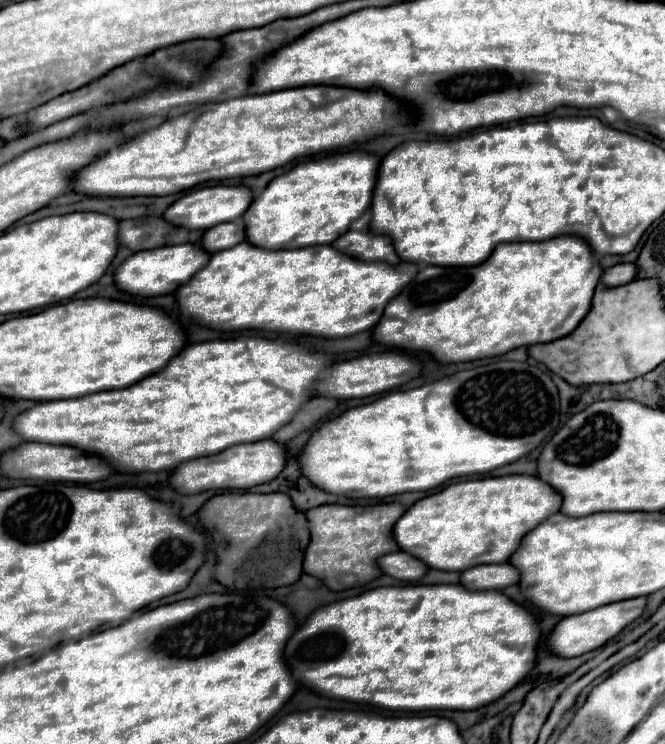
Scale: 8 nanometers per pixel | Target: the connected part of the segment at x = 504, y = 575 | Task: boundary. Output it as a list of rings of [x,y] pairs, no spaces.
[[[508,562],[474,566],[462,574],[462,586],[468,590],[502,590],[518,580],[520,574],[516,574],[516,568],[508,566]]]

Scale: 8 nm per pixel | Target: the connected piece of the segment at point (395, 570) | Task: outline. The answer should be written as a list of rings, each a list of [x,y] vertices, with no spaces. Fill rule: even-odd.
[[[408,552],[386,554],[378,560],[378,566],[386,574],[390,574],[398,580],[408,580],[408,582],[416,582],[418,578],[422,578],[428,572],[428,566],[422,560],[410,556]]]

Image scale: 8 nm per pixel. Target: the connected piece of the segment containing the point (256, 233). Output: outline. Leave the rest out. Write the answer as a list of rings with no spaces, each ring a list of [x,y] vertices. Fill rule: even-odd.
[[[364,150],[328,154],[322,158],[296,164],[292,170],[284,172],[282,176],[276,176],[266,186],[266,190],[260,196],[256,196],[254,202],[250,204],[248,214],[244,214],[248,242],[262,246],[266,250],[332,244],[336,238],[348,232],[354,220],[358,220],[368,210],[372,202],[372,186],[376,186],[378,168],[380,168],[380,156],[364,152]]]

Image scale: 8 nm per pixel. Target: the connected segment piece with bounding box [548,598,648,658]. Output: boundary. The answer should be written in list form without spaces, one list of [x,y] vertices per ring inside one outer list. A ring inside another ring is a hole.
[[[628,598],[628,602],[614,602],[612,606],[600,606],[596,610],[588,610],[584,614],[576,614],[572,618],[564,618],[552,632],[548,646],[554,654],[562,658],[582,656],[586,652],[592,652],[596,648],[602,648],[608,640],[612,640],[616,634],[620,634],[628,624],[638,620],[646,610],[648,598]]]

